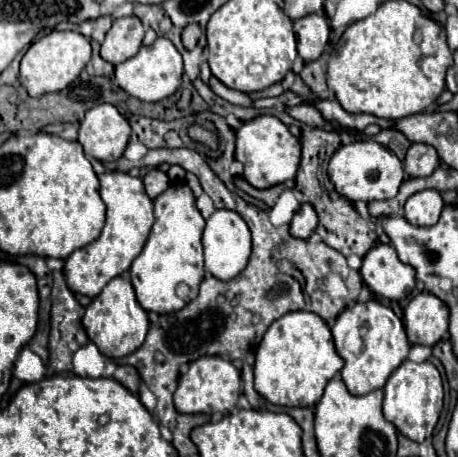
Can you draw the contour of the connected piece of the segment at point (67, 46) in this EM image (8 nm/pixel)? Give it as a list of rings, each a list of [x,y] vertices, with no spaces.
[[[51,31],[49,35],[37,39],[21,59],[19,81],[31,97],[41,97],[45,93],[55,93],[71,85],[91,59],[91,42],[77,31]]]

